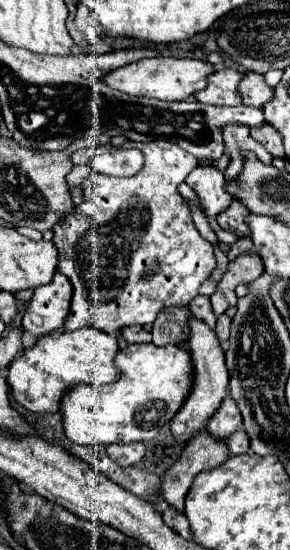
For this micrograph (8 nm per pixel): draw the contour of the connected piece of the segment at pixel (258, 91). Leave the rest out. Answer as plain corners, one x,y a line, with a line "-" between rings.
245,71
245,77
241,79
241,85
239,85
239,93
241,93
243,105
251,105
251,107
263,107
273,97
273,89
265,85
263,75
253,71
251,73

